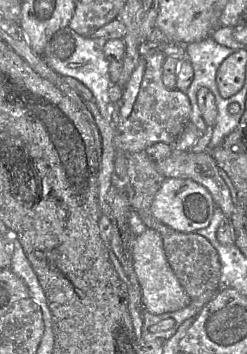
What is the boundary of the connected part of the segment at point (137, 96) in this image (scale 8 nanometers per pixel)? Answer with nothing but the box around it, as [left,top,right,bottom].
[114,51,191,152]

